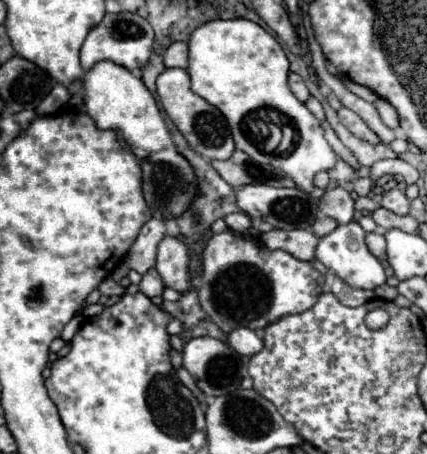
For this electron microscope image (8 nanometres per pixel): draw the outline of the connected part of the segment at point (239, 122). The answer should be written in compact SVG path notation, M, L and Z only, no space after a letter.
M243 18L235 20L213 20L201 24L189 40L189 68L191 90L205 98L209 104L221 110L227 118L231 136L235 140L235 148L251 156L259 164L269 164L289 176L297 188L303 192L313 192L313 178L321 170L331 170L337 164L337 154L331 144L325 140L325 132L321 122L307 110L303 102L299 102L287 86L289 60L281 48L281 44L265 32L259 24Z

